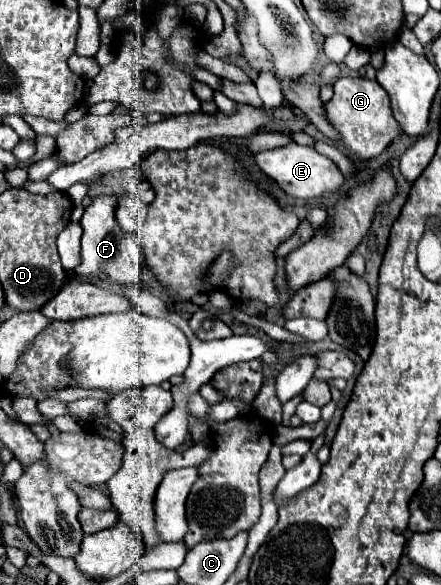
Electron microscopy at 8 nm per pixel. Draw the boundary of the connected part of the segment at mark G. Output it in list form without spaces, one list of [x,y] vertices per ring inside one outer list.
[[[366,77],[338,79],[334,83],[334,97],[326,103],[326,115],[342,135],[346,153],[354,159],[378,157],[392,143],[392,139],[402,135],[402,127],[394,119],[388,93],[378,85],[378,81],[370,81]]]

